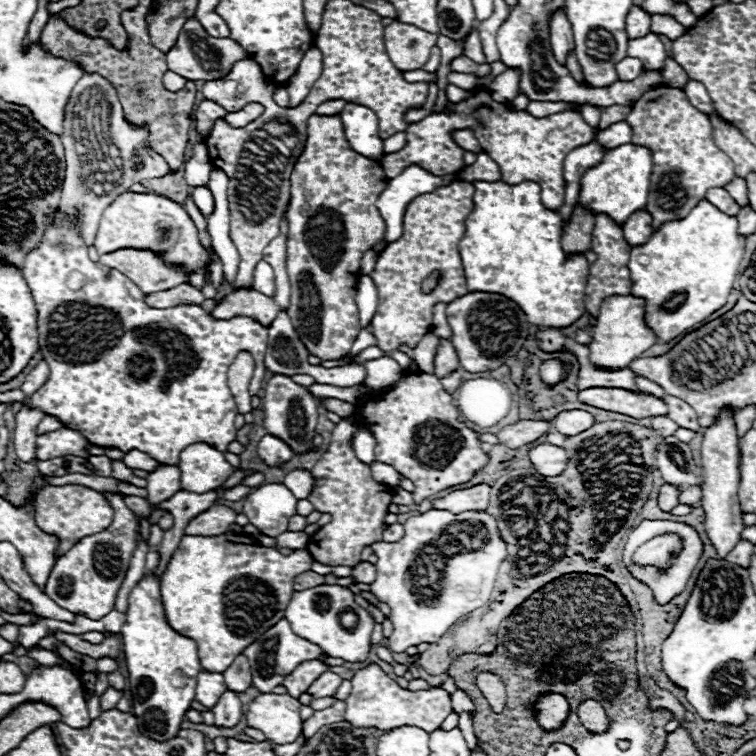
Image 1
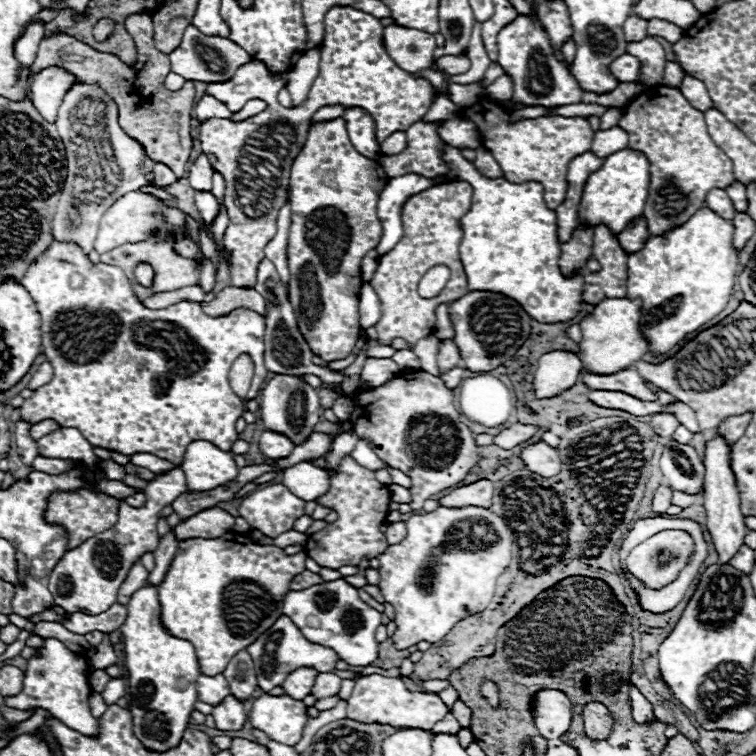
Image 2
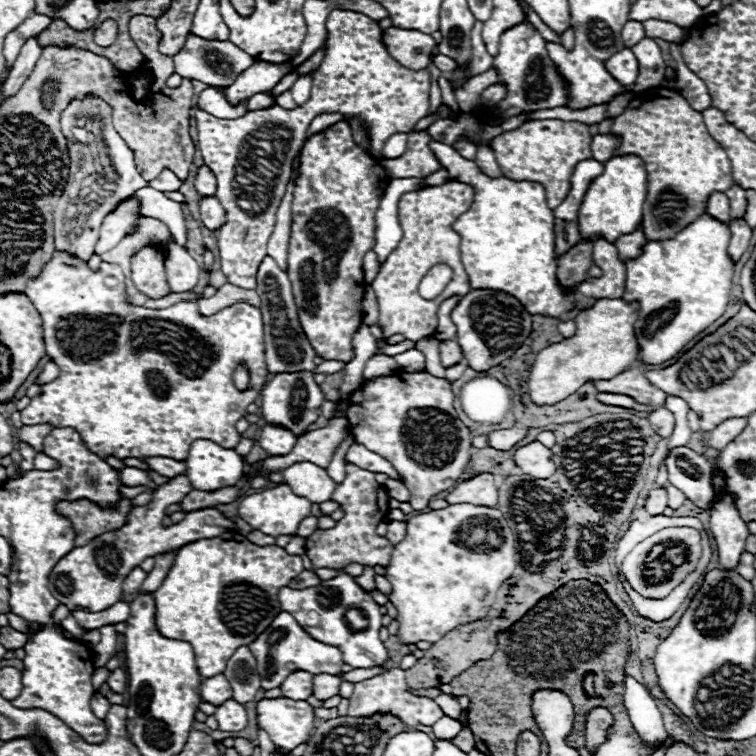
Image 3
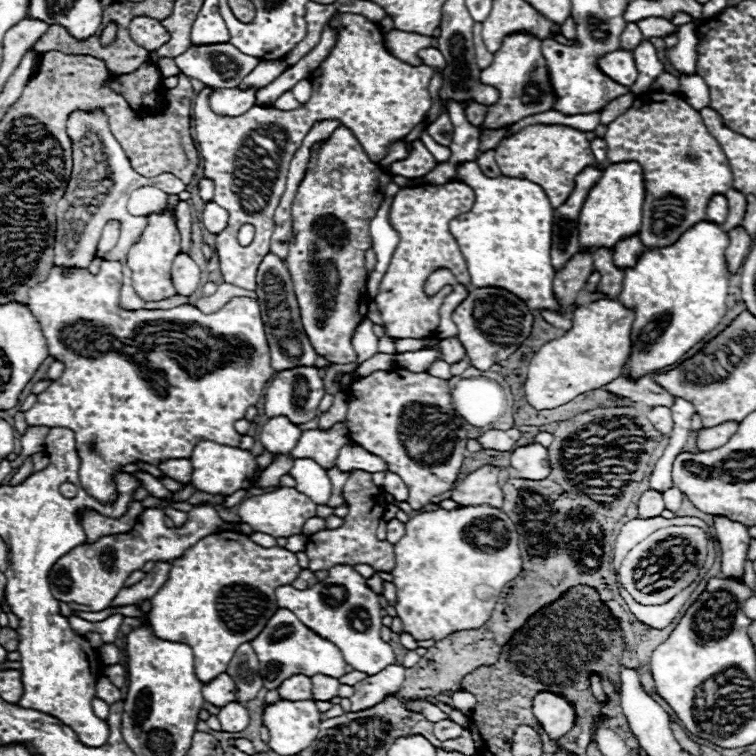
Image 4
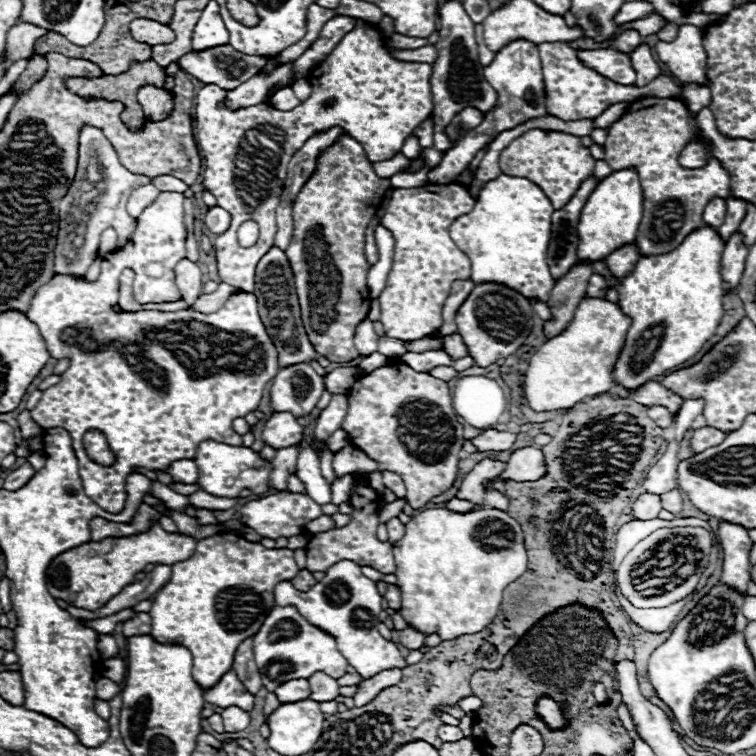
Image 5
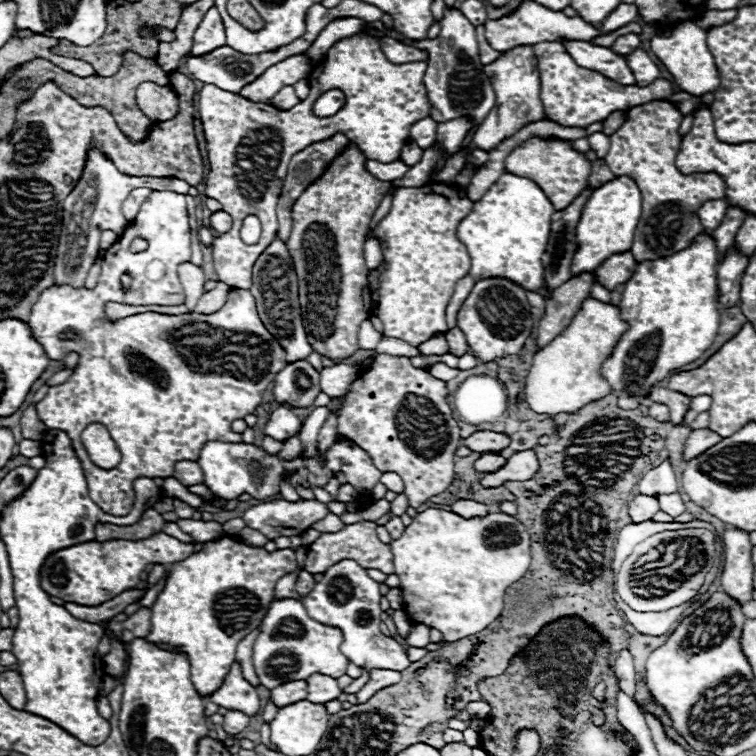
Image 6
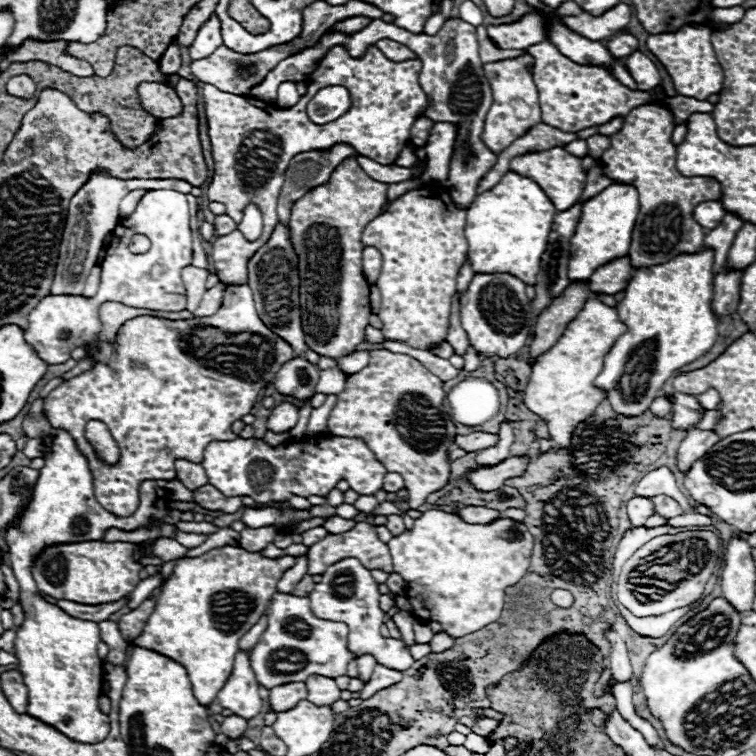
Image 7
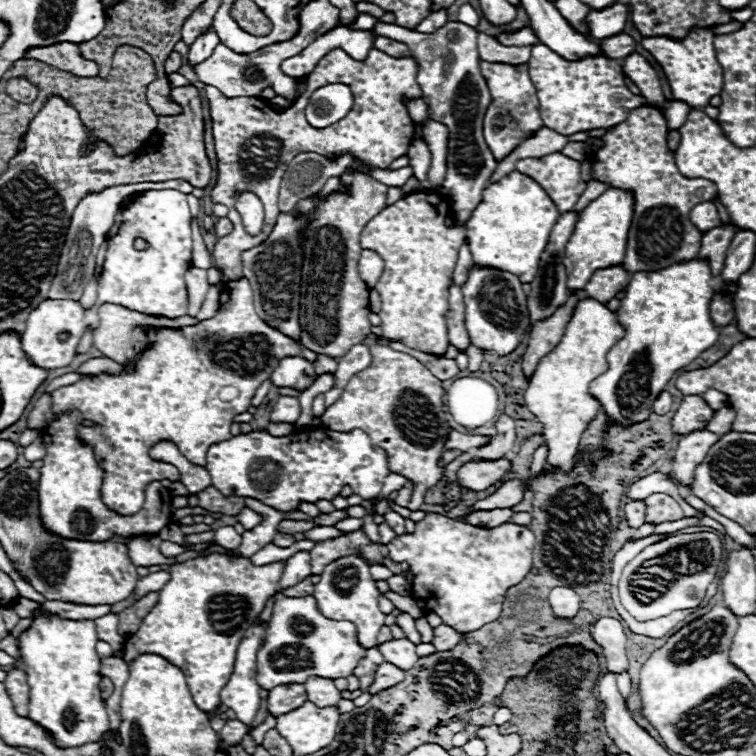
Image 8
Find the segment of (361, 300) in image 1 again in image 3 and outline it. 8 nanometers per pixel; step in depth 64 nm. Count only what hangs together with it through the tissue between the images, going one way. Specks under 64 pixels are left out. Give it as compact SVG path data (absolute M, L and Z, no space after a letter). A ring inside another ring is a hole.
M366 286L366 292L364 292L364 302L362 302L362 306L364 306L364 318L362 318L362 322L366 322L366 324L376 324L378 322L378 302L376 302L376 294L374 294L374 290L370 288L370 286Z

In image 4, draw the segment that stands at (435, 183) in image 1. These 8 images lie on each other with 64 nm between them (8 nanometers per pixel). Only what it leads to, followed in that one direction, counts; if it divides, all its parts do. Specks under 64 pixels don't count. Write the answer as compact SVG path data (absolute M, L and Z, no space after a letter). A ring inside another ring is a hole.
M394 182L386 188L384 192L384 200L370 224L370 234L372 234L372 248L376 252L376 266L372 270L372 274L368 276L368 292L370 296L374 298L378 294L378 288L380 288L380 282L388 270L388 264L392 260L392 254L396 250L396 244L398 244L398 232L390 226L388 222L388 210L390 210L390 202L394 198L394 194L400 190L400 186L396 186Z

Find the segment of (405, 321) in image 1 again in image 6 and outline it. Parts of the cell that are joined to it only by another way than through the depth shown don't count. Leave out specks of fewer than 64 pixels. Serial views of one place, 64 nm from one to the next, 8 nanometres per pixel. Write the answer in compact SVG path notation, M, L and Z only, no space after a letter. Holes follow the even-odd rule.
M442 184L440 194L438 188L436 190L428 188L426 192L428 194L424 194L422 188L400 188L398 194L394 194L392 210L374 228L386 260L386 270L382 272L380 280L380 304L378 304L378 318L384 324L382 334L388 338L404 340L410 346L420 346L422 342L448 330L446 306L454 294L454 284L470 270L468 250L458 240L456 232L462 218L472 210L472 202L468 198L460 198L458 190L446 184Z

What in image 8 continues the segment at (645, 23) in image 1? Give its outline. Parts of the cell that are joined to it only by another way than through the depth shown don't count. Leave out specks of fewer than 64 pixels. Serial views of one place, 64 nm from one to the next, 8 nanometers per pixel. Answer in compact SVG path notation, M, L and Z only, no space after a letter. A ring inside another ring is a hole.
M618 34L618 36L610 36L610 40L598 40L598 46L602 48L602 54L606 58L622 60L634 52L636 42L628 34Z

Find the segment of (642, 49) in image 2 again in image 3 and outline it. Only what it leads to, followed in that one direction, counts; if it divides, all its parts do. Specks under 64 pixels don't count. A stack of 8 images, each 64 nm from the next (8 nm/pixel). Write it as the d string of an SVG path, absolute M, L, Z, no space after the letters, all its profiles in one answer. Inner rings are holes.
M644 38L636 46L630 48L638 60L640 74L632 86L632 92L644 92L648 88L660 86L664 74L666 74L666 64L662 60L662 52L658 44L652 38Z

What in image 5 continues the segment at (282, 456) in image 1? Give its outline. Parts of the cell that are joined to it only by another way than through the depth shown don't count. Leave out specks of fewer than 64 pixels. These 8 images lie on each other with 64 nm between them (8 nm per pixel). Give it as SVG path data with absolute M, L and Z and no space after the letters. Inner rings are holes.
M274 412L264 426L262 438L274 448L298 444L302 438L302 426L290 412Z

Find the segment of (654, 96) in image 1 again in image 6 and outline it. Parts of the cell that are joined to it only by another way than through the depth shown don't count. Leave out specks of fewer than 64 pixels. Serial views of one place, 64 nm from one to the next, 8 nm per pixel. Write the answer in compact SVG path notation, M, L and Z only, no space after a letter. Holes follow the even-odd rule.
M652 100L650 104L634 106L626 112L626 122L610 136L610 150L602 158L614 176L630 176L640 186L642 216L632 244L636 262L660 260L680 252L682 248L688 248L696 236L704 232L696 210L706 200L718 200L726 196L726 184L718 174L678 172L674 160L680 150L680 122L682 114L666 100Z

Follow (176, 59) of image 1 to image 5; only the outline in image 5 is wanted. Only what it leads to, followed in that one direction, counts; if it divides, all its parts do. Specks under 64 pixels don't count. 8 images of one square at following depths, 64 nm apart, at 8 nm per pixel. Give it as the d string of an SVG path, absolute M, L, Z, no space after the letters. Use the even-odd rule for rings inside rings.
M224 44L220 48L190 52L178 60L178 66L204 84L218 84L222 90L230 90L250 80L266 62L270 62L268 56L248 56Z

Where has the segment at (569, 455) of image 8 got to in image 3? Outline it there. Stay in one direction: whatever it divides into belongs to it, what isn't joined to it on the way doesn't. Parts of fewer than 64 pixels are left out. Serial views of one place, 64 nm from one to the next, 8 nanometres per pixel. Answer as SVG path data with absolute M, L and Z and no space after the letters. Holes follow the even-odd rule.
M602 298L592 308L580 310L576 316L576 334L572 338L564 338L558 344L550 344L540 350L528 380L528 396L534 404L558 404L566 396L574 394L586 382L594 380L610 380L618 376L638 358L638 342L634 336L636 322L636 302L624 302L622 298Z

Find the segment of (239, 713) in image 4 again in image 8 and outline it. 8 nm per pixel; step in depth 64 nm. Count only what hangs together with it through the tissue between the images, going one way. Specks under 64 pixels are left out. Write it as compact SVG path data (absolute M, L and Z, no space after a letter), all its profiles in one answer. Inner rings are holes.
M228 720L224 724L224 728L220 730L220 738L222 738L222 748L232 748L238 746L242 742L242 738L248 734L248 726L242 724L240 720Z

